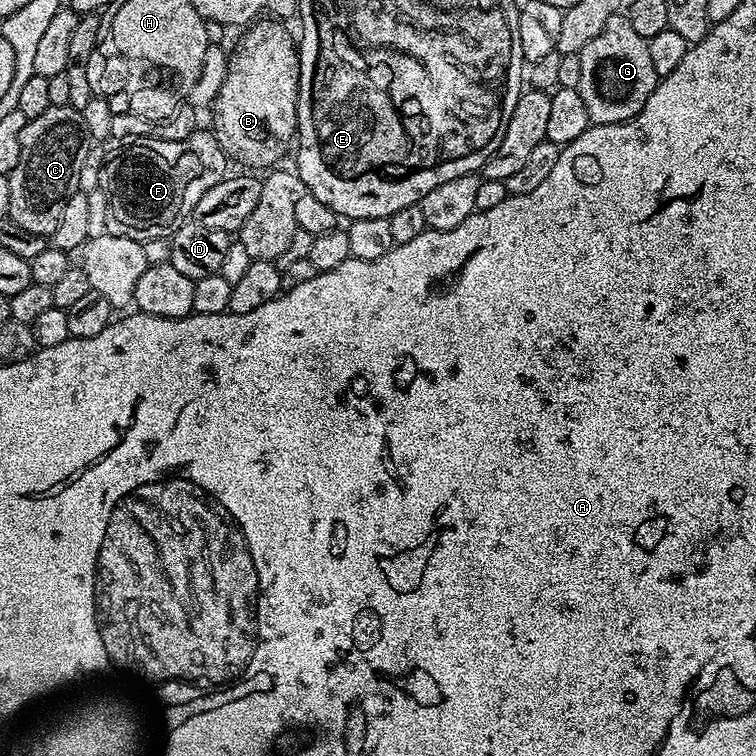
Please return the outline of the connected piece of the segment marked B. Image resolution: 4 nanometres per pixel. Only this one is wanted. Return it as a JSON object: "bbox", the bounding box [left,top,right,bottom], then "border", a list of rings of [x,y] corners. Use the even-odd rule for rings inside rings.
{"bbox":[210,18,300,169],"border":[[[260,18],[247,25],[236,44],[236,49],[228,56],[228,73],[216,100],[210,105],[213,129],[229,161],[245,164],[245,169],[271,169],[284,155],[289,155],[296,135],[296,111],[300,93],[300,54],[294,43],[294,36],[283,28],[276,18]]]}

